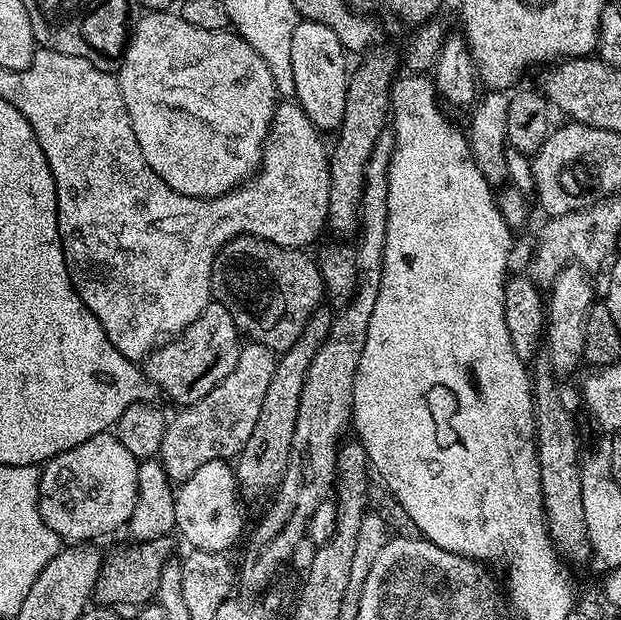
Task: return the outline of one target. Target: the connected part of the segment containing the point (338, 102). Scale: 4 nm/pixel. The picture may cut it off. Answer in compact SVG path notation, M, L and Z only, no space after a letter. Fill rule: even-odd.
M302 20L296 32L292 32L292 80L296 80L294 98L320 132L337 131L344 120L348 81L346 58L348 52L340 40L336 40L336 32L330 26Z

